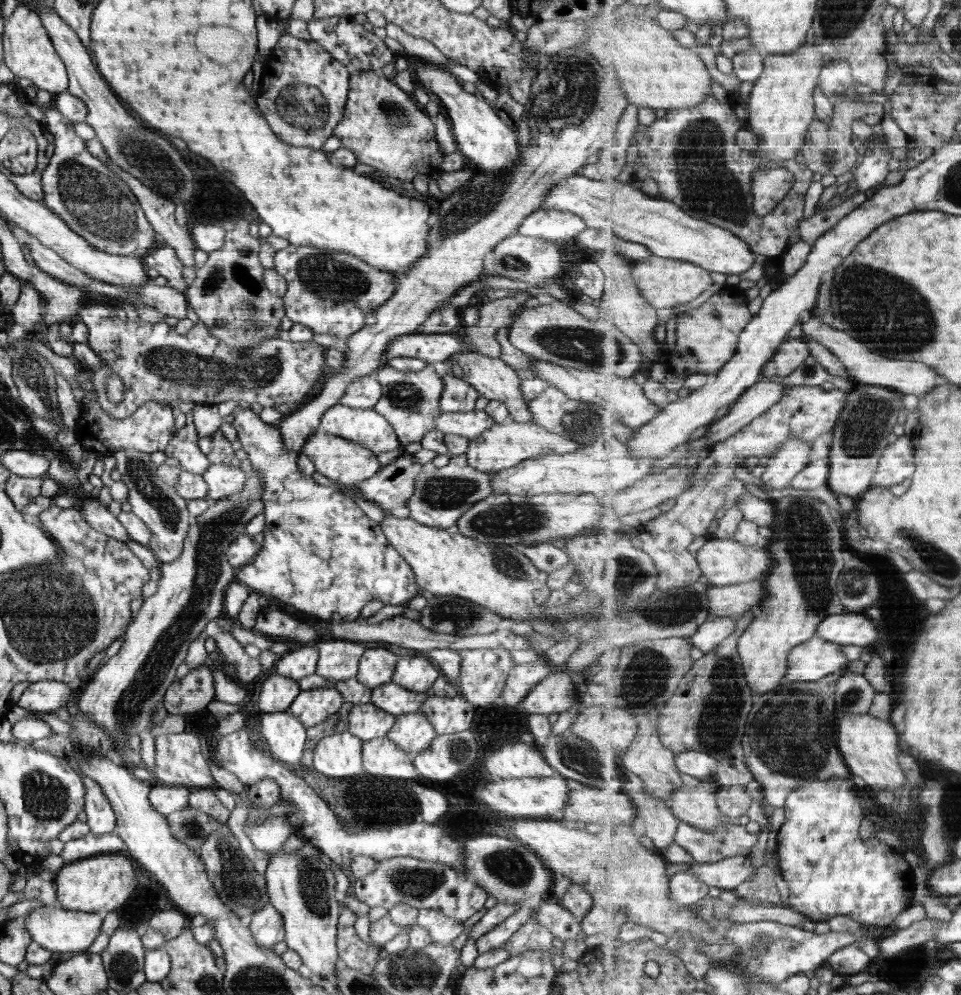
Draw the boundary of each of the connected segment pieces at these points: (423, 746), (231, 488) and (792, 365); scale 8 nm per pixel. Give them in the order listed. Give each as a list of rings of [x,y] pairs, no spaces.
[[[414,712],[397,716],[387,737],[413,757],[426,750],[436,735],[427,716],[422,712]]]
[[[211,464],[202,474],[208,485],[207,499],[218,501],[242,491],[247,475],[240,467]]]
[[[801,337],[790,338],[778,351],[777,355],[765,368],[766,376],[790,376],[794,374],[811,356],[813,350],[809,342],[804,342]]]

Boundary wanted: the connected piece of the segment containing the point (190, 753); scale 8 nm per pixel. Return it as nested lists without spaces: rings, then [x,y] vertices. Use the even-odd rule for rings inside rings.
[[[192,733],[175,736],[166,734],[155,737],[156,769],[152,772],[155,783],[165,786],[182,786],[192,790],[217,788],[214,778],[200,751],[200,739]]]

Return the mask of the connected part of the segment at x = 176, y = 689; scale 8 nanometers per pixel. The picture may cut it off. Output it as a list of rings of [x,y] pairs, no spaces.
[[[209,664],[201,665],[173,681],[163,698],[167,712],[186,716],[204,710],[209,702],[215,700],[215,682],[211,671]]]

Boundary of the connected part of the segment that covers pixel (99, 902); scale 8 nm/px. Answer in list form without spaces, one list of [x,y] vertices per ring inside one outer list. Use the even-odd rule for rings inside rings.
[[[110,853],[65,864],[54,876],[58,905],[67,911],[108,913],[122,906],[136,888],[136,870],[126,853]]]

